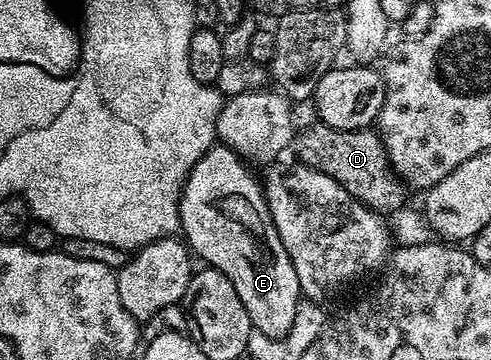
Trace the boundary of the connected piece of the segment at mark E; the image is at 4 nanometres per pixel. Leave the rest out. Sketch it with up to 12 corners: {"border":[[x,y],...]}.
{"border":[[228,146],[194,164],[180,230],[252,328],[282,338],[302,295],[261,179]]}

